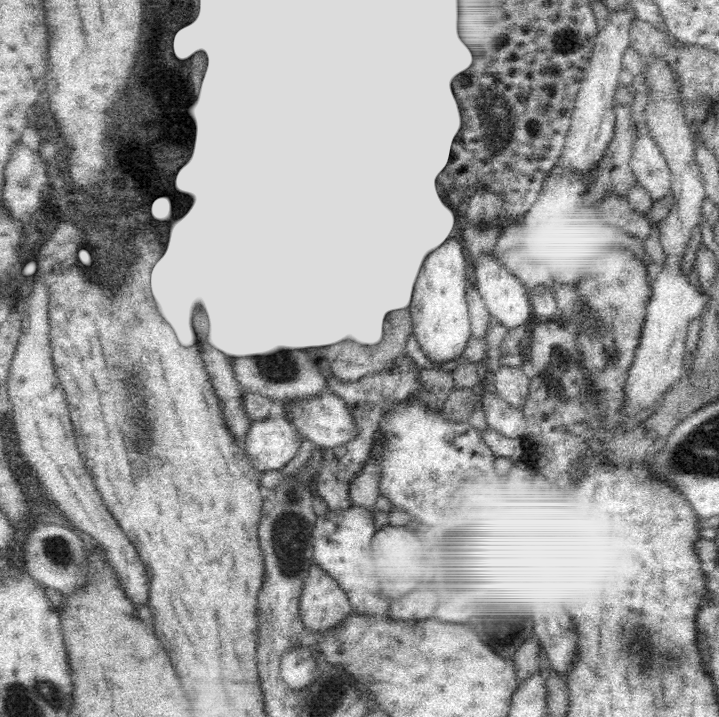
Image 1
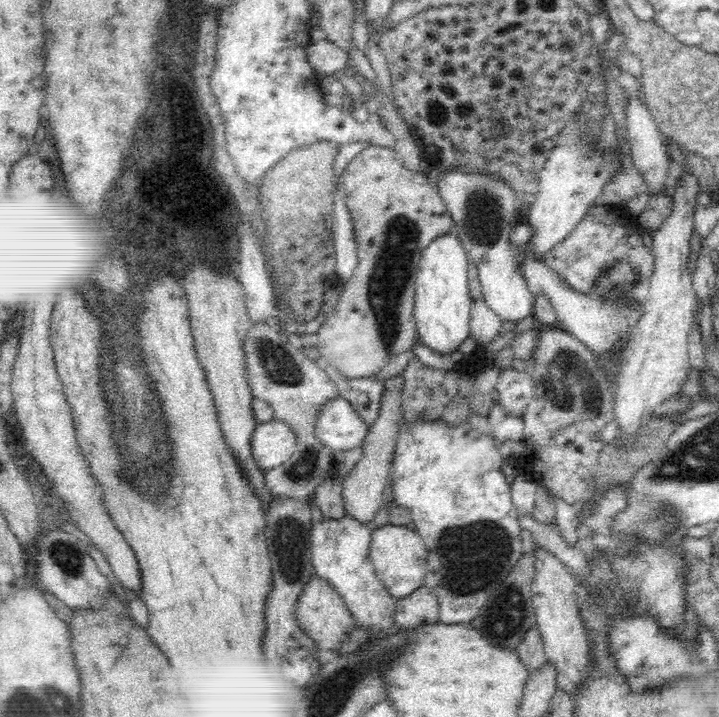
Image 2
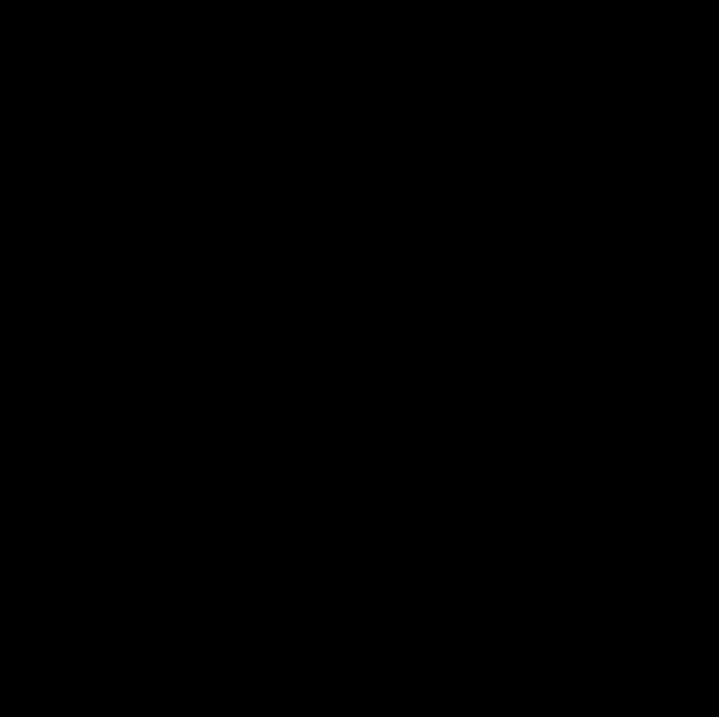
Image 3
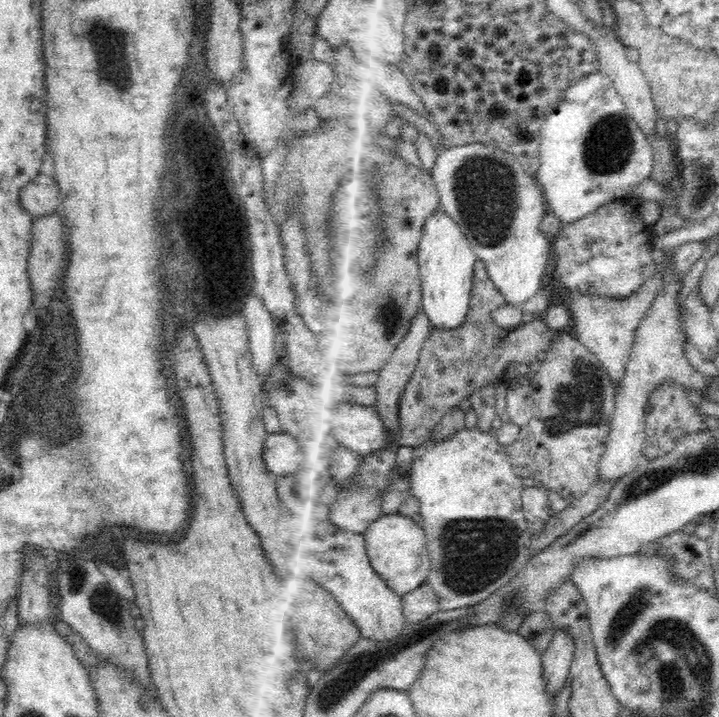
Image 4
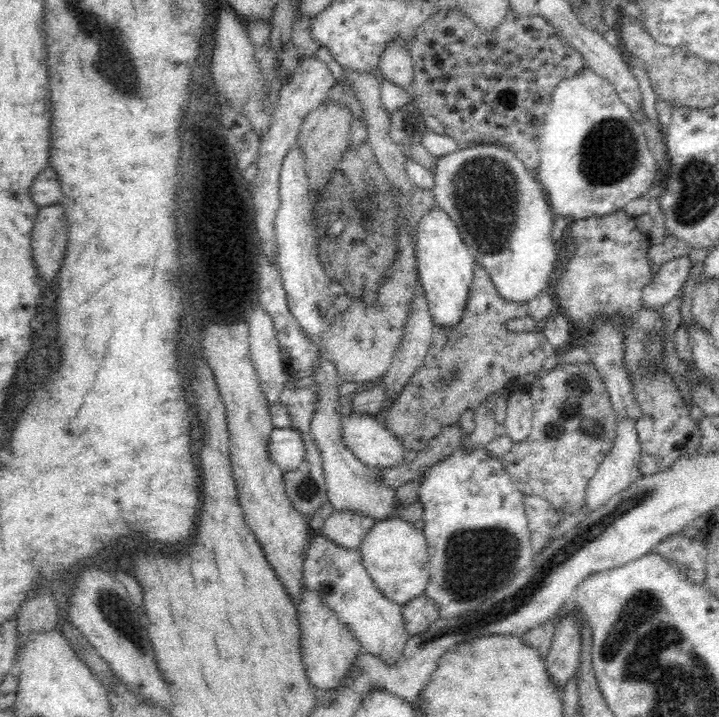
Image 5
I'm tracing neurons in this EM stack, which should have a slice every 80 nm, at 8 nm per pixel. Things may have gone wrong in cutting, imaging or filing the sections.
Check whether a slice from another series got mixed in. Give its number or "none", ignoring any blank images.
none

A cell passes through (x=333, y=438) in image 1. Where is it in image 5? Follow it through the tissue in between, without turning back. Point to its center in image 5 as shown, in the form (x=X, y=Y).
(x=364, y=434)

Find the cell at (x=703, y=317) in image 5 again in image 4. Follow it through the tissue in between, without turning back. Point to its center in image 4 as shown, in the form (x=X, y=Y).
(x=716, y=278)

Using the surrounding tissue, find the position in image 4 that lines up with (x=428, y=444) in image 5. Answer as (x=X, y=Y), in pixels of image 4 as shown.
(x=429, y=437)

